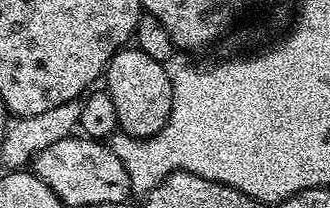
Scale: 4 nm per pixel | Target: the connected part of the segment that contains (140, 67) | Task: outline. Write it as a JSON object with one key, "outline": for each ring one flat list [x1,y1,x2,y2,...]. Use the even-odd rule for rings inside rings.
{"outline":[[136,45,126,46,117,51,105,68,104,86,111,101,115,101,117,126,122,132,136,139,149,139,158,135,167,125,169,114,173,111,173,80,166,64,147,57]]}

